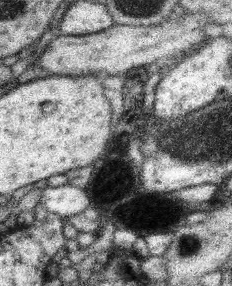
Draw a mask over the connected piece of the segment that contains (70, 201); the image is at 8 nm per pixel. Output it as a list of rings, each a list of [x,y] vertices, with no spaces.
[[[66,183],[58,187],[42,187],[39,204],[44,211],[56,214],[65,220],[87,210],[90,198],[88,198],[84,188]]]

